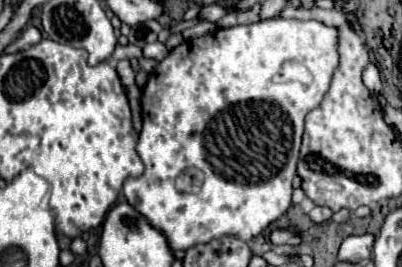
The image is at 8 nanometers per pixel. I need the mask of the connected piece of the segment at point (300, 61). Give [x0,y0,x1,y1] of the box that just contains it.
[123,19,337,251]

